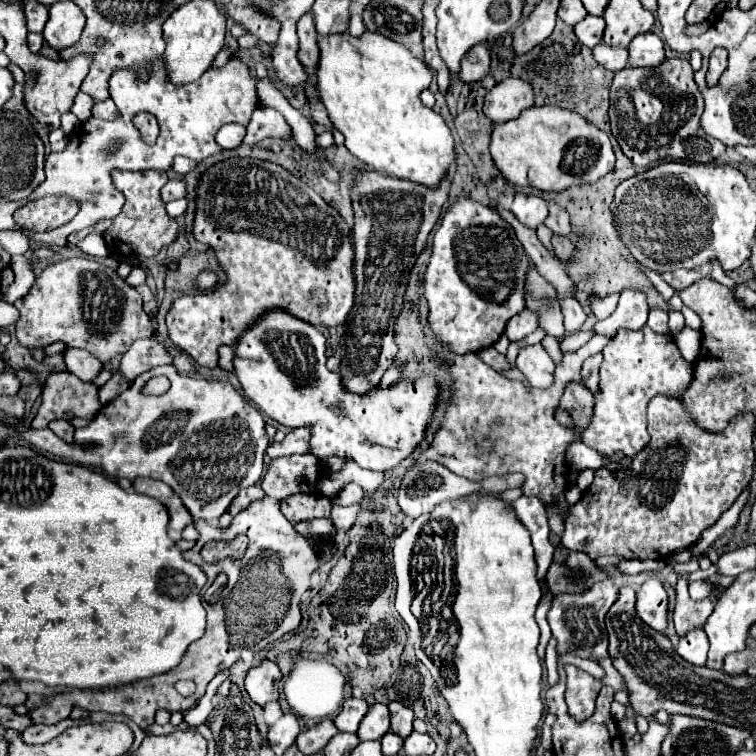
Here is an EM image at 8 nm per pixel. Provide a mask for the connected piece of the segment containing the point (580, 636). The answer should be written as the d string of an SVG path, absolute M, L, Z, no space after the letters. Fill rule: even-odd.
M601 580L597 584L593 584L591 588L577 592L577 594L559 594L553 598L551 610L547 614L553 638L557 640L557 652L573 652L581 658L591 658L595 662L599 662L603 666L603 670L607 672L605 682L609 686L613 686L615 690L623 690L623 678L619 676L619 672L613 668L611 658L607 654L607 632L605 632L605 614L607 610L613 606L613 602L617 600L619 590L613 586L611 580Z

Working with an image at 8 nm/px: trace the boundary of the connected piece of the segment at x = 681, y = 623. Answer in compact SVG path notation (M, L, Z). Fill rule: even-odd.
M693 556L687 563L677 563L673 562L673 560L667 563L672 563L670 566L676 572L681 572L681 578L679 578L679 582L675 586L675 590L677 590L677 606L675 606L675 612L673 612L673 622L675 622L677 634L683 636L687 630L705 624L714 610L716 597L709 597L701 600L701 602L695 602L695 600L689 598L687 576L689 576L689 572L694 572L699 568L697 566L697 556Z

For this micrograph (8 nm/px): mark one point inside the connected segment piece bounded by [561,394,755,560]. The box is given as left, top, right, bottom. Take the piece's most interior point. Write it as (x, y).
(685, 479)

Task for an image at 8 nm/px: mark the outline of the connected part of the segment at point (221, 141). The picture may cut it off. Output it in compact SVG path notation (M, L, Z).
M225 124L215 134L215 142L221 148L237 148L243 138L245 138L245 126L241 126L241 124Z

